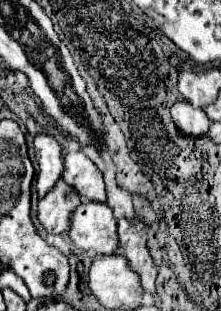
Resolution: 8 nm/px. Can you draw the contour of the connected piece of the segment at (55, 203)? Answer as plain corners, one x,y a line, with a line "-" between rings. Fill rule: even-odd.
59,180
45,198
39,200
39,220
51,234
63,234
69,230
71,214
81,204
81,196
73,186

